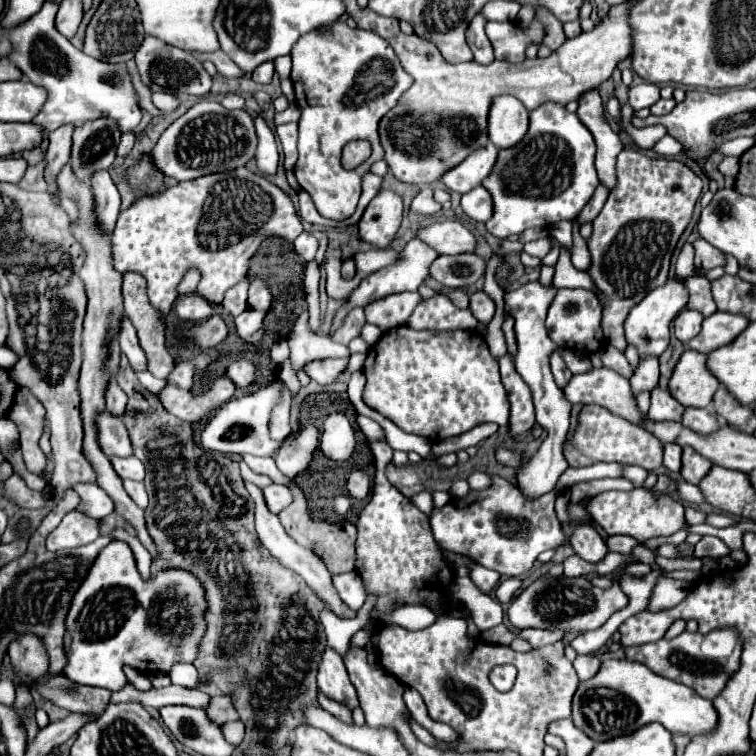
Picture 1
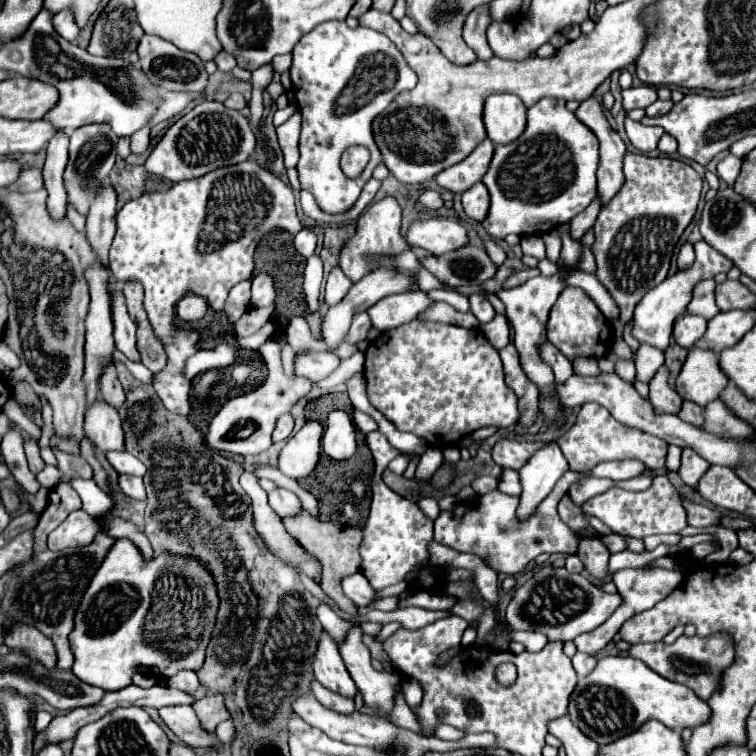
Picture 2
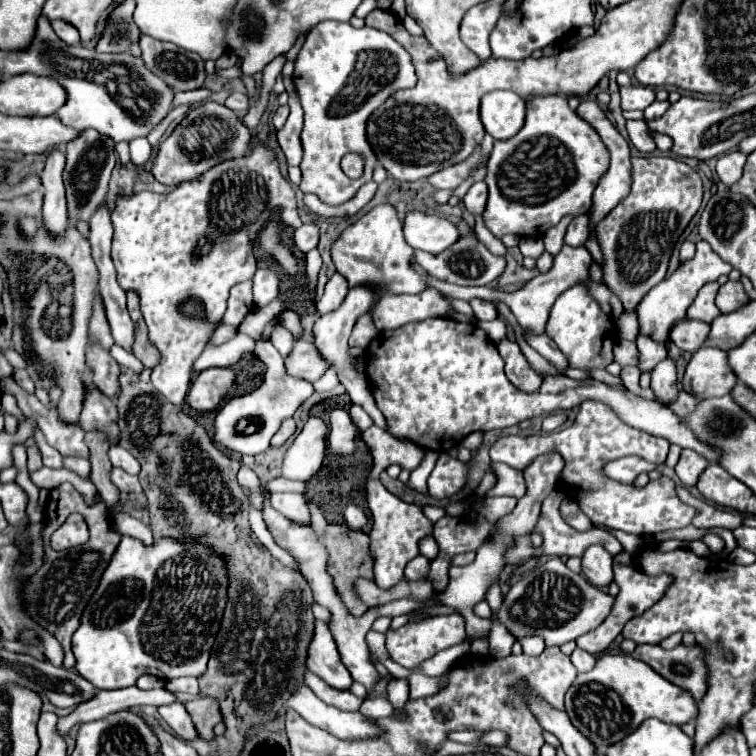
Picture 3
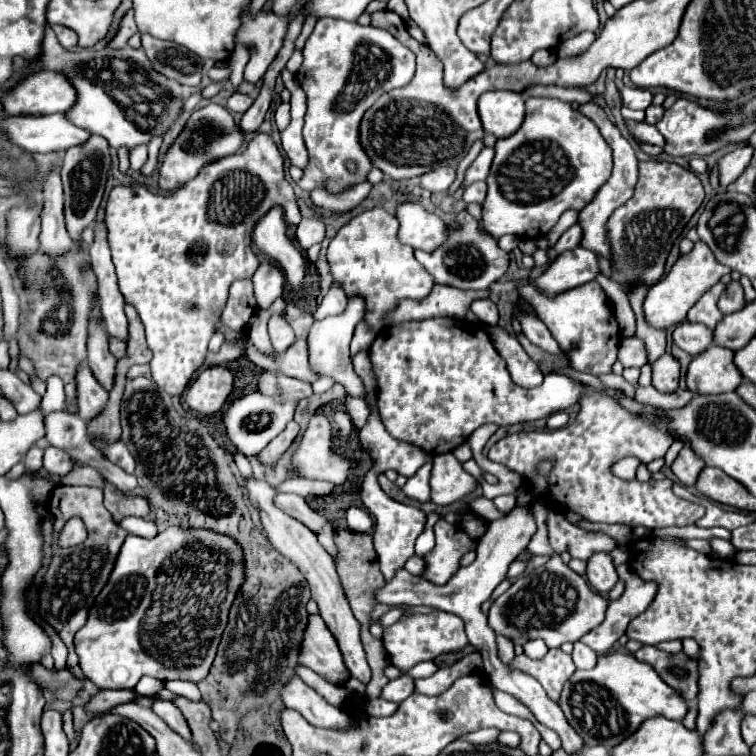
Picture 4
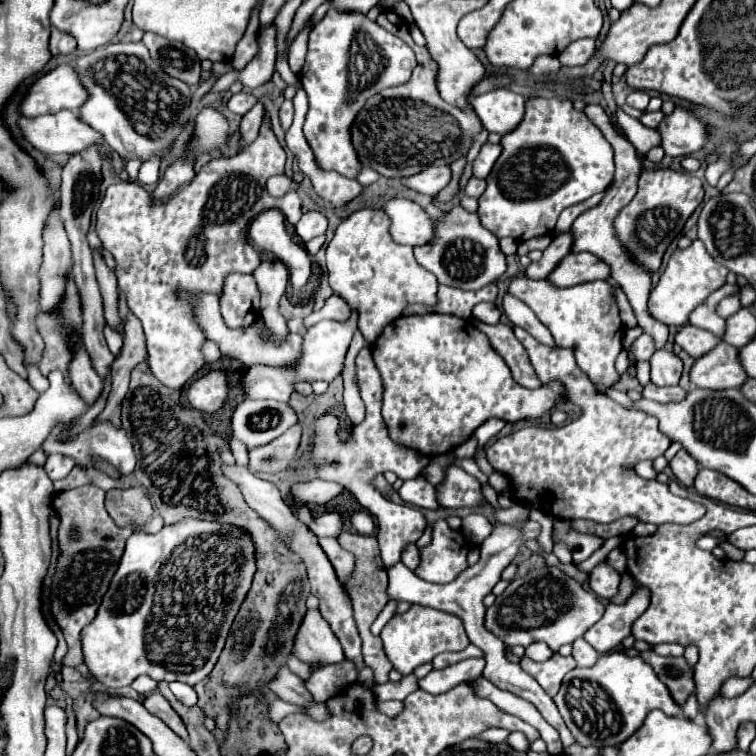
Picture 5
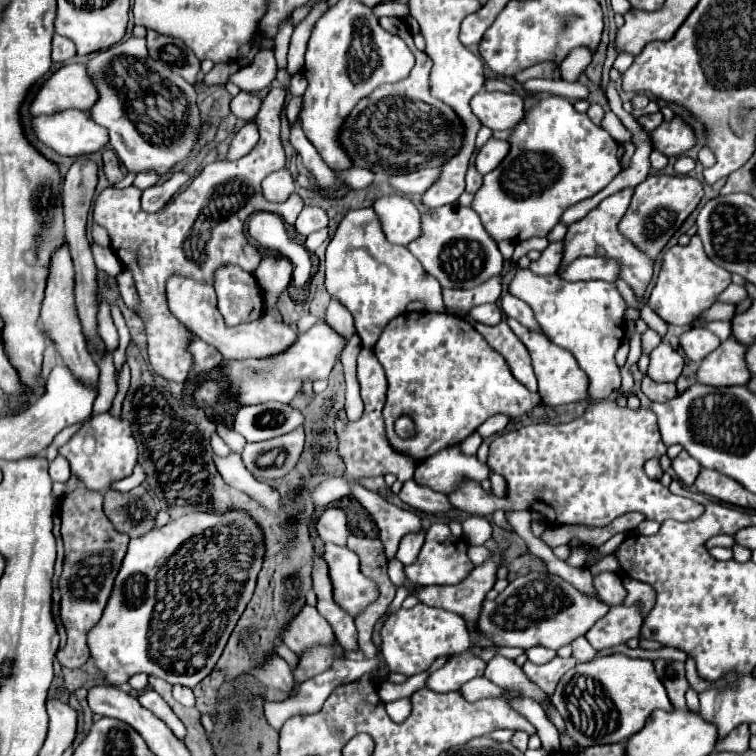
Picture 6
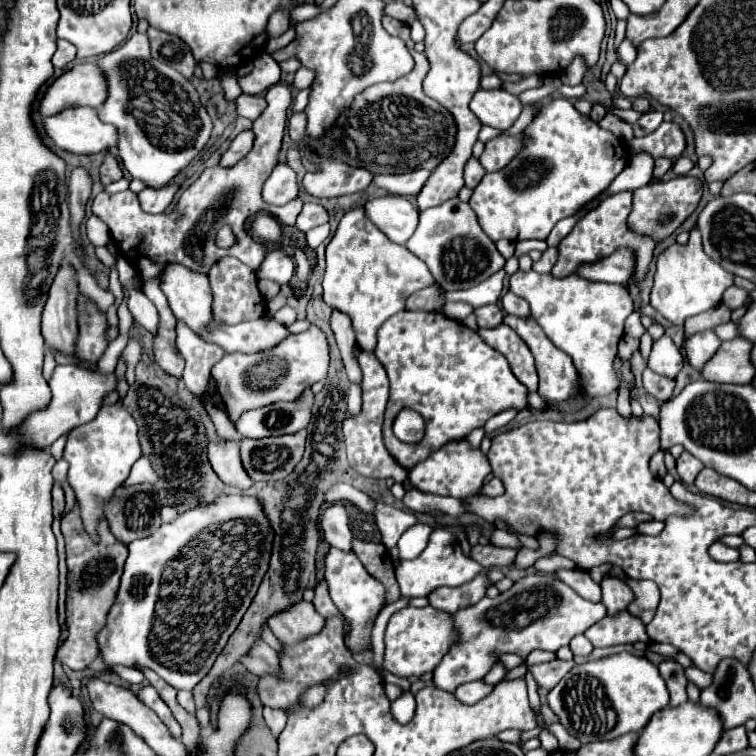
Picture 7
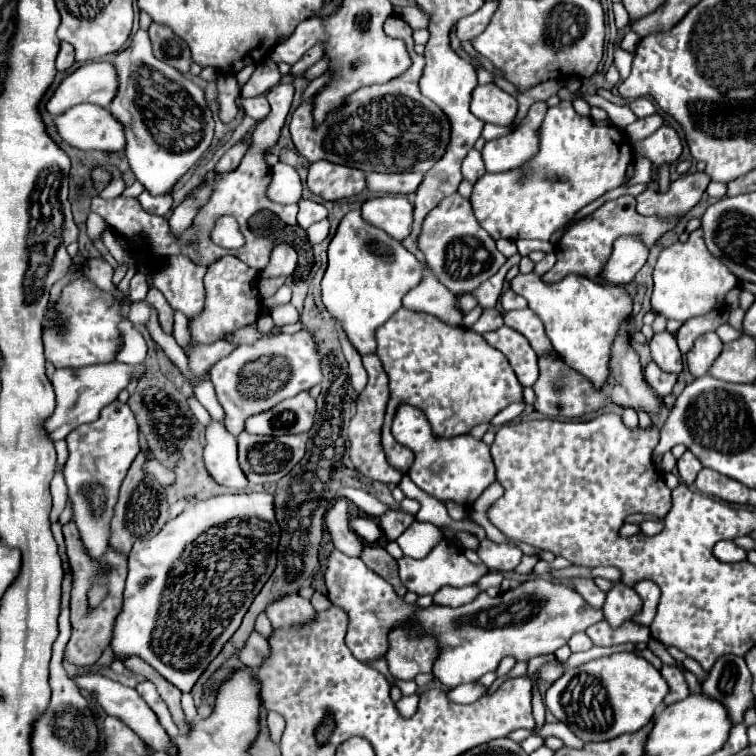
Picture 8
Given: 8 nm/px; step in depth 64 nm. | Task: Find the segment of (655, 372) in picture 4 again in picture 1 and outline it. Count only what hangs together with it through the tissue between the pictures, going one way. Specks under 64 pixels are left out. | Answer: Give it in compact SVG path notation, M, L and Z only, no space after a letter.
M652 390L652 404L648 410L648 418L652 422L680 422L682 414L684 406L678 406L678 402L668 394L668 390Z

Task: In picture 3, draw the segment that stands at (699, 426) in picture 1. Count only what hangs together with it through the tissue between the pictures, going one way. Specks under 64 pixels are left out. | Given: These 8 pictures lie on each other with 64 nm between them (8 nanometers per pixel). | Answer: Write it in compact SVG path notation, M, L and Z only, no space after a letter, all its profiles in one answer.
M680 392L678 400L676 400L674 404L670 404L670 410L674 410L680 418L684 418L686 414L694 412L696 404L698 404L698 398L694 398L694 396L692 396L692 394L688 394L688 392Z

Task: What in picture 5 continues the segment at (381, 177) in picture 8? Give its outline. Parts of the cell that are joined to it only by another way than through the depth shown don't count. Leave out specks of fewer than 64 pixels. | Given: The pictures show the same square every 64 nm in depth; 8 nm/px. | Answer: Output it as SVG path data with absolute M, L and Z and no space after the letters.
M426 166L420 174L402 178L402 182L416 192L434 196L434 194L438 194L438 190L444 190L448 186L450 178L452 178L452 174L450 174L448 166Z

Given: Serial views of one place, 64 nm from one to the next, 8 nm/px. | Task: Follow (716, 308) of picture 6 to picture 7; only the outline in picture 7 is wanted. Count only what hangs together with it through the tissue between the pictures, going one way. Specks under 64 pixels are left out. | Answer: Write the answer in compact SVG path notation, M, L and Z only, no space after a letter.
M718 304L698 316L692 316L690 320L686 320L684 324L684 336L690 336L690 334L696 334L696 332L702 332L702 330L710 330L722 322L728 322L730 320L730 308L726 304Z

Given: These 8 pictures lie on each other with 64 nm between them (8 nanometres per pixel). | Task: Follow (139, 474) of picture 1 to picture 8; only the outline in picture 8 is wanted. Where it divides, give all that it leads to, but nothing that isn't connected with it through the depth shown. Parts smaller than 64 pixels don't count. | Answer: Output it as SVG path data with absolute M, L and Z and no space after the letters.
M112 402L108 404L96 422L82 424L66 436L68 442L68 462L64 466L64 478L68 486L68 496L74 508L74 522L80 530L80 538L90 552L90 556L104 554L110 538L110 518L114 504L118 500L118 488L126 478L128 468L140 452L138 424L134 420L128 404Z

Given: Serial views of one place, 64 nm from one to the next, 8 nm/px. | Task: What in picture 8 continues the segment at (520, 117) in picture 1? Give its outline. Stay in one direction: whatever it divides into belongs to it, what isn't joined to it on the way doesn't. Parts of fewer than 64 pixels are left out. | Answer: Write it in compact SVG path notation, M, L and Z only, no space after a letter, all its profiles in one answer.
M496 84L478 86L472 92L470 110L484 122L498 126L512 126L518 114L518 102L508 92L500 90Z

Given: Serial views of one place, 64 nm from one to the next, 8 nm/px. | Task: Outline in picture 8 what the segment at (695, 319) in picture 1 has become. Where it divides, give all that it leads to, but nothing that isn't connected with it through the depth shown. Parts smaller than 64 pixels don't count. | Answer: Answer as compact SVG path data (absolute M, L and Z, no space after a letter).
M706 332L702 338L698 338L692 346L692 350L686 354L690 372L698 378L708 372L712 362L718 358L722 350L722 340L716 336L716 332Z

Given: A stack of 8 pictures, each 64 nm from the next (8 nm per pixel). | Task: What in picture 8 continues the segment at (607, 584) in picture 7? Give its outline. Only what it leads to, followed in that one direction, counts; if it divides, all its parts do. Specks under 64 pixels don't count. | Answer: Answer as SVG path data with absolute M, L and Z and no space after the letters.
M616 582L612 588L606 592L606 602L604 602L604 618L610 622L610 626L620 626L622 622L630 620L638 610L642 608L640 596L634 592L634 588Z

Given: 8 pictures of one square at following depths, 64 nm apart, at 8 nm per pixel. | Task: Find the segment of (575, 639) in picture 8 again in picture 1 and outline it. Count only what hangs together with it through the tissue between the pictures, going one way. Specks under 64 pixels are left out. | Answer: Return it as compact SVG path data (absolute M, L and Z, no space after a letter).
M590 654L590 656L578 656L574 660L574 670L576 670L576 674L578 674L580 680L586 680L586 678L592 678L600 670L600 664L602 662L594 654Z

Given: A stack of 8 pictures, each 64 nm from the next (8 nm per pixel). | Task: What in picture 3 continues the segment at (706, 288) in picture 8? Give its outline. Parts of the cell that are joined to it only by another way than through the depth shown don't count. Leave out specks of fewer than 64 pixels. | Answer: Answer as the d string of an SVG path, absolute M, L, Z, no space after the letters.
M698 240L696 242L696 256L692 260L680 264L672 276L664 278L660 284L656 284L638 304L636 316L638 316L638 324L640 324L640 334L650 336L656 342L664 344L670 336L674 322L686 318L686 310L694 302L698 290L706 282L714 282L714 280L718 280L718 276L730 274L730 270L732 270L732 266L728 262L722 262L722 258L718 258L718 254L714 254L714 250L704 240Z

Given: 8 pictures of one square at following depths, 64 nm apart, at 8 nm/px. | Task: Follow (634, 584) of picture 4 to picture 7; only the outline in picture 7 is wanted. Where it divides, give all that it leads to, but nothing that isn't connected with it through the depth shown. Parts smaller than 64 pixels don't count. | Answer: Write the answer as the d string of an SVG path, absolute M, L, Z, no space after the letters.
M622 610L614 616L606 616L594 626L590 626L584 634L596 648L606 648L614 644L632 644L632 642L648 642L646 628L640 618L632 616L628 610Z

